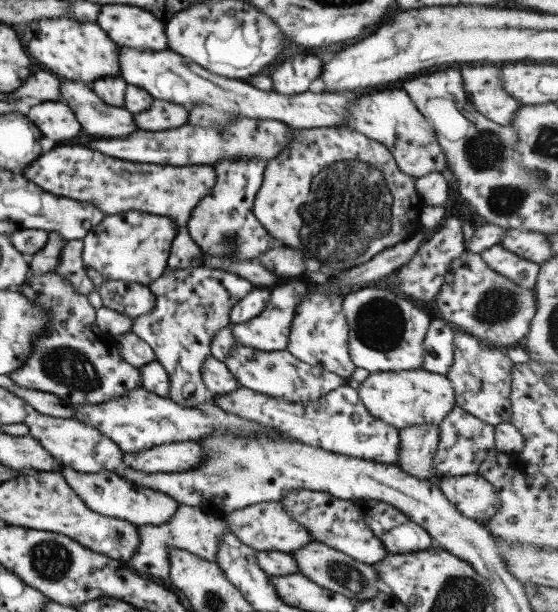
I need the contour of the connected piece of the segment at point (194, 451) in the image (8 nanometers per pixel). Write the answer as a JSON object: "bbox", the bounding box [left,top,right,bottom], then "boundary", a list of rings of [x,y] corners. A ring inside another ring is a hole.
{"bbox":[122,441,203,473],"boundary":[[[191,441],[169,442],[139,453],[123,453],[122,466],[149,473],[177,473],[197,469],[203,461],[203,450]]]}

